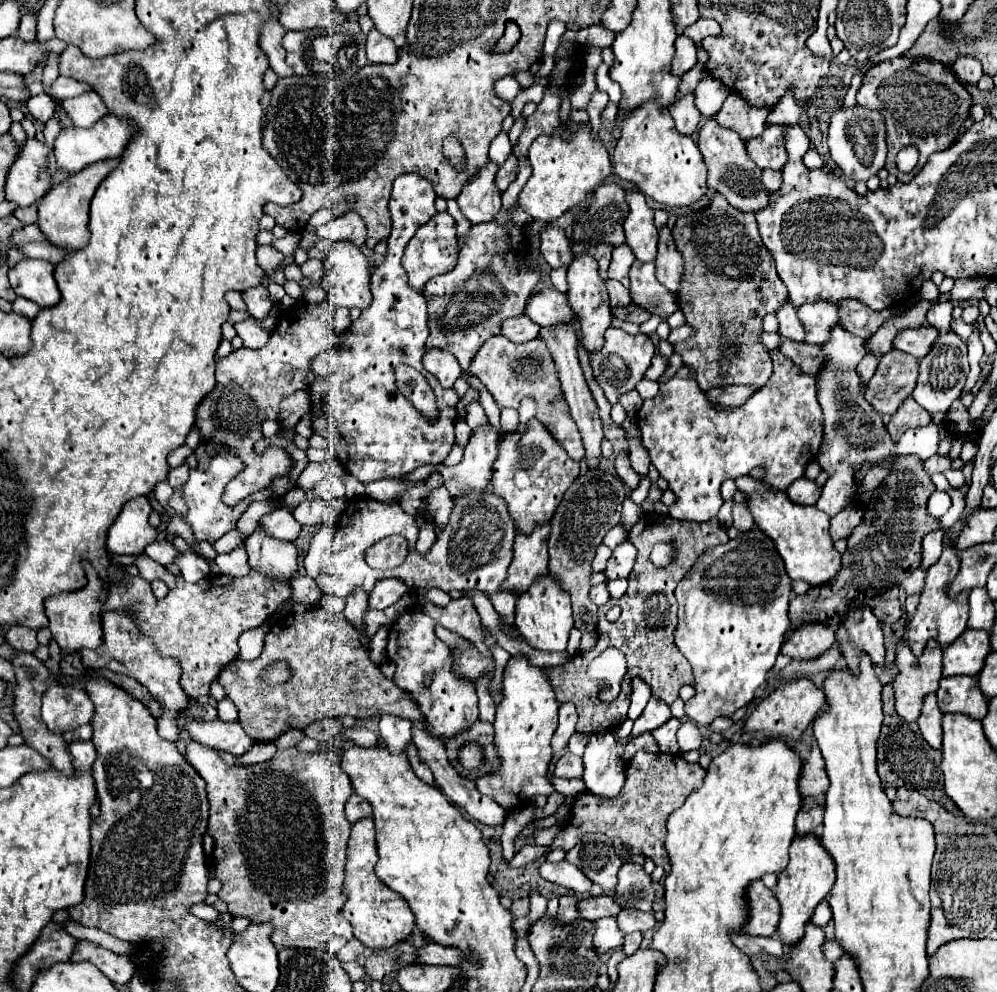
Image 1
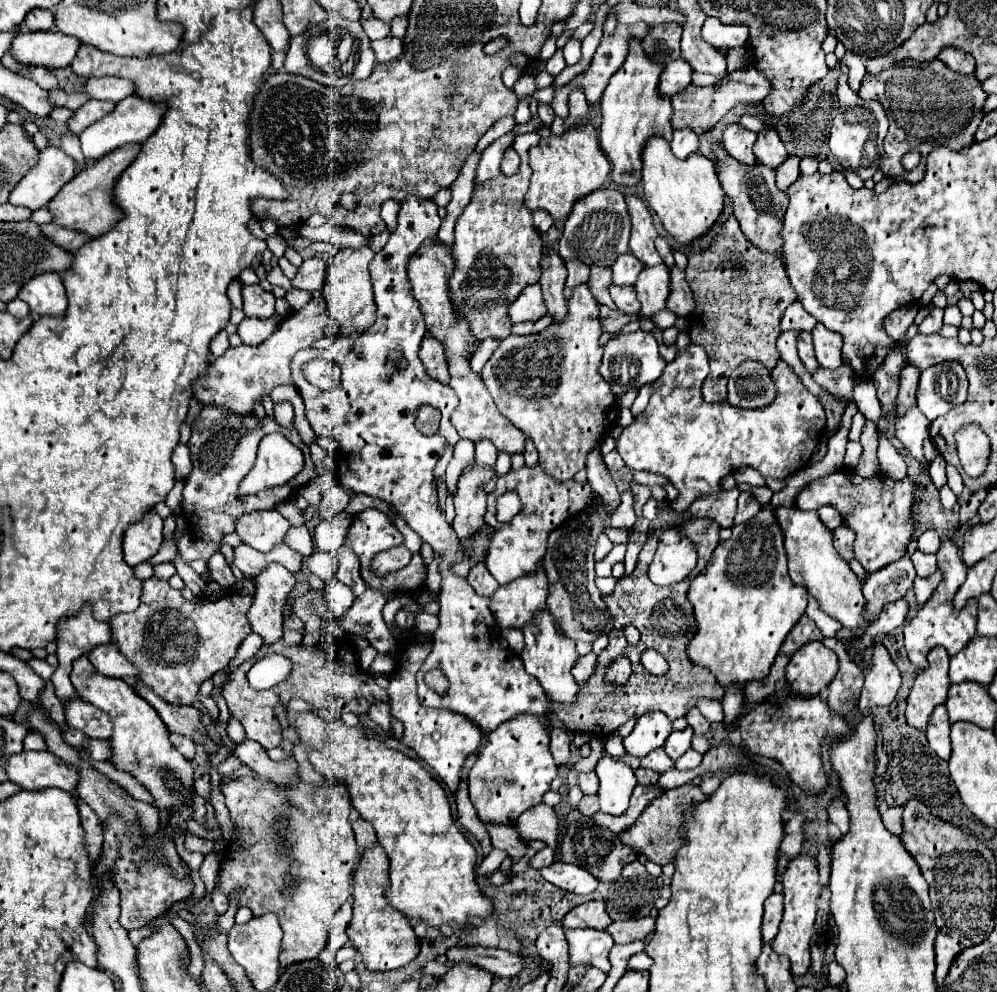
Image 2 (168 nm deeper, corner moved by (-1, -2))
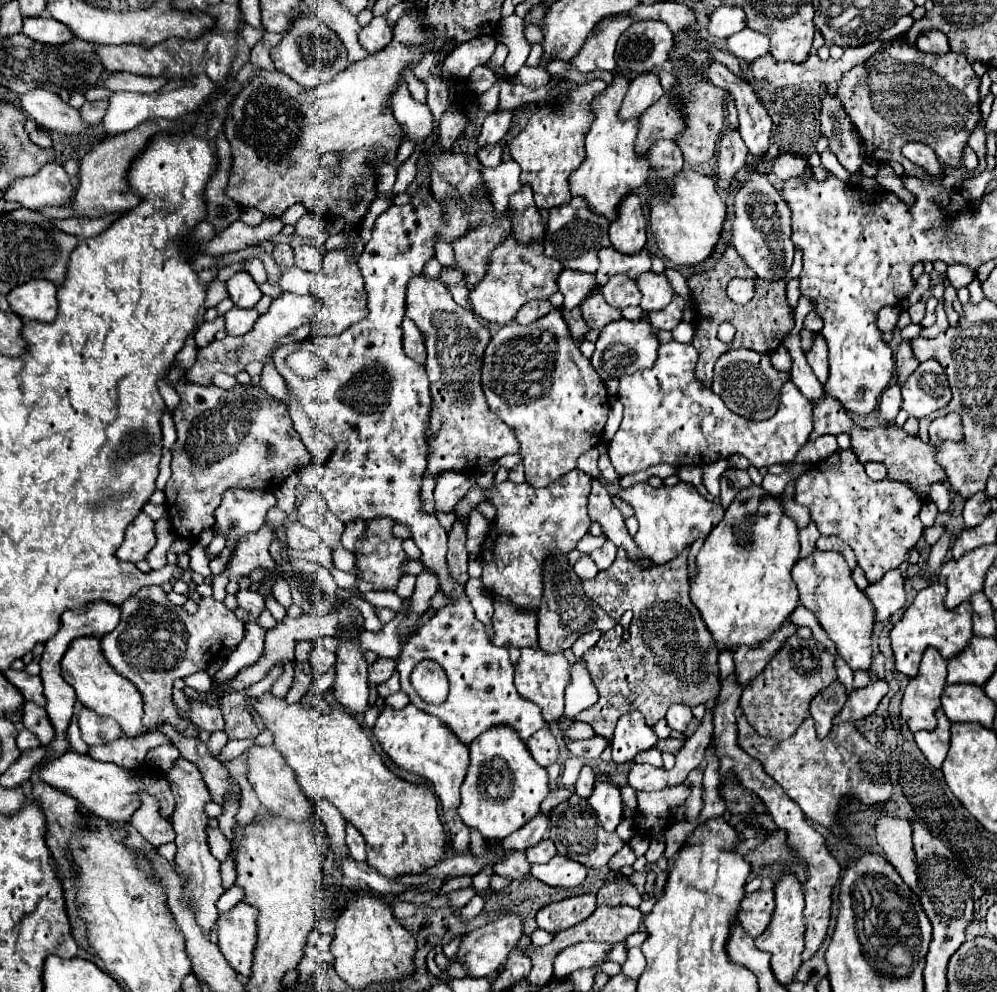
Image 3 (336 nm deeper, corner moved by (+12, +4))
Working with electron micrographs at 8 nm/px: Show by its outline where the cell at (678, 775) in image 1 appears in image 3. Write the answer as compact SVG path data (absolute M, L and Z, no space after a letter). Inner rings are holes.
M679 784L671 788L663 788L659 792L637 792L637 814L633 818L635 834L641 836L659 836L671 826L671 810L683 806L687 796L691 794L691 786Z

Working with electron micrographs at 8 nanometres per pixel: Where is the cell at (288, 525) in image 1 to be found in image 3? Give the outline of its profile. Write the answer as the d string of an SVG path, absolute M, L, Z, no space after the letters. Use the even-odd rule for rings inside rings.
M227 490L223 494L221 506L215 510L215 526L213 526L213 530L227 538L227 546L223 548L223 552L217 558L213 558L209 562L212 574L218 575L225 571L231 556L233 556L233 552L235 552L237 542L241 540L241 536L257 532L263 526L263 522L265 522L267 510L273 504L277 504L277 498L271 492L267 492L267 490Z

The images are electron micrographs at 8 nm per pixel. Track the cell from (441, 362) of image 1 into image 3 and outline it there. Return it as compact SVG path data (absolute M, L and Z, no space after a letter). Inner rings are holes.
M409 318L403 320L403 348L405 348L405 354L415 362L419 364L427 362L427 348L425 348L423 334Z

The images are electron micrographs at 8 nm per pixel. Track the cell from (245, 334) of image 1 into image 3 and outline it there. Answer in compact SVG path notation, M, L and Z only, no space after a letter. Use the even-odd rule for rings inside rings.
M231 308L227 314L225 314L225 328L227 328L227 334L231 336L243 336L247 334L253 324L257 322L259 318L259 312L257 310L243 310L243 308Z

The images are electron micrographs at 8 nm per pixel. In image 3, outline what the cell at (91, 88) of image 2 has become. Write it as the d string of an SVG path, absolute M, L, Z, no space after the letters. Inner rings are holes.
M117 72L113 76L109 76L107 80L103 80L103 86L111 92L119 92L119 90L127 90L127 92L155 92L159 90L167 80L163 78L147 78L147 76L137 76L137 74L129 74L129 72Z

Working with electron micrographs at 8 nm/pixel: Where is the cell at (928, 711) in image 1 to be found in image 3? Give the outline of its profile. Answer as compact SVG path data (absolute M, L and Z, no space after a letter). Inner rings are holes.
M941 708L935 712L935 716L937 716L937 728L935 730L915 732L915 742L921 748L921 752L925 754L925 758L935 768L939 768L943 764L945 756L947 756L947 750L949 750L949 728L951 728L951 722L947 720L947 716L943 714Z

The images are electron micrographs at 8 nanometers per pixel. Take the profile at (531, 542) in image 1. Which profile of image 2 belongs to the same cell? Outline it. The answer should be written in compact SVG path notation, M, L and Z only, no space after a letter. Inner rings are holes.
M540 566L534 574L500 586L490 598L490 610L502 628L522 630L532 624L532 616L536 612L546 610L546 596L548 580L544 568Z

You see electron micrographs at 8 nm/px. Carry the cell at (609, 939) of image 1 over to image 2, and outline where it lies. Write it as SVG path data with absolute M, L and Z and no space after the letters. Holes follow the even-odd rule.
M568 930L566 940L570 948L570 962L574 966L578 964L590 964L600 968L602 972L610 972L608 954L614 946L610 936L604 936L606 932L600 930Z

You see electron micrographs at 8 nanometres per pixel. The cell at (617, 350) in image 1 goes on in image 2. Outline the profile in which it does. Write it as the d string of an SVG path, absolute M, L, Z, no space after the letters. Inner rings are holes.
M636 330L632 334L620 334L618 338L610 340L604 346L604 358L602 358L598 372L610 384L612 392L616 396L622 396L624 392L632 390L632 388L640 388L640 386L656 380L662 374L664 366L666 366L666 362L658 354L658 342L656 342L654 334L644 332L644 330Z

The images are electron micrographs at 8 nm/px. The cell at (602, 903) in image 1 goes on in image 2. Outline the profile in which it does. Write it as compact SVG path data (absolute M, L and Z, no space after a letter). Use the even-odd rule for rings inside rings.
M592 900L586 904L580 904L572 908L564 918L562 924L564 928L596 928L604 930L610 926L610 916L606 912L606 902L604 900Z

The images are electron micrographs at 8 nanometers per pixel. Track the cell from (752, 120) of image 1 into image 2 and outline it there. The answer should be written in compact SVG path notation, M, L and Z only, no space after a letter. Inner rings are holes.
M730 124L726 130L724 130L724 148L726 152L740 160L742 164L746 166L754 166L756 164L756 156L752 152L752 146L756 142L756 132L748 132L746 128L742 128L740 124Z

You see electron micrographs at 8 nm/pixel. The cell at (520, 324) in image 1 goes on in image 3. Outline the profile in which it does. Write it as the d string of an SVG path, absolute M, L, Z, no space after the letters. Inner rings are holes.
M531 300L527 302L525 306L521 306L521 310L517 312L515 316L515 322L517 324L531 324L535 322L537 318L545 316L547 312L551 312L555 306L549 302L549 300Z

